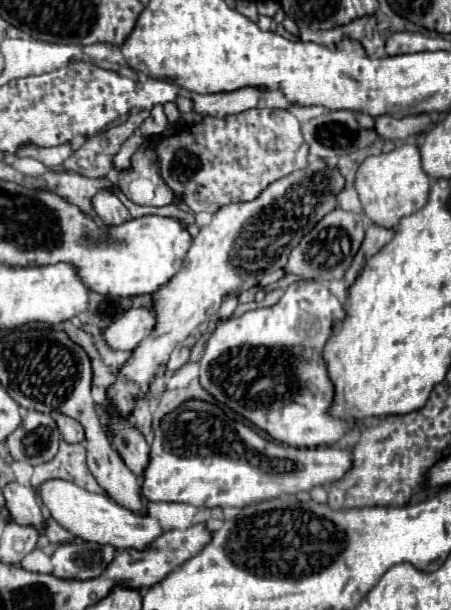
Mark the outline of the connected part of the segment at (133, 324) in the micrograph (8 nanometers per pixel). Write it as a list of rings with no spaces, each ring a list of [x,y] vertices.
[[[129,309],[103,329],[103,339],[113,351],[133,351],[153,329],[155,313],[147,309]]]

